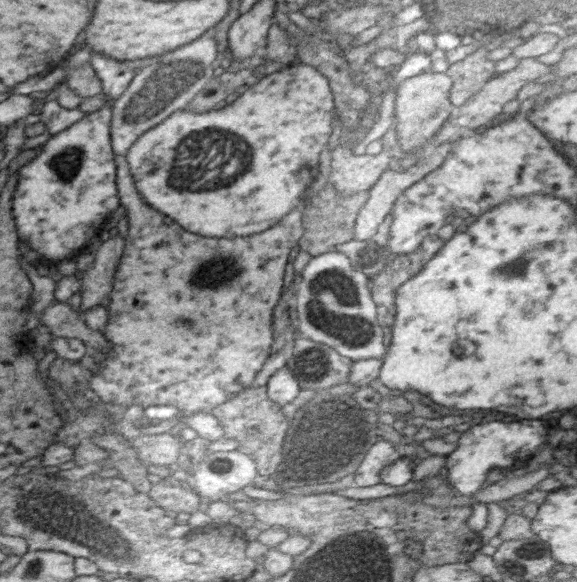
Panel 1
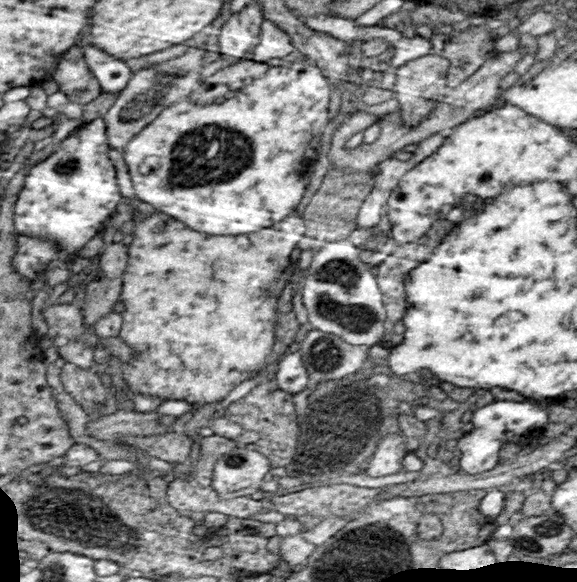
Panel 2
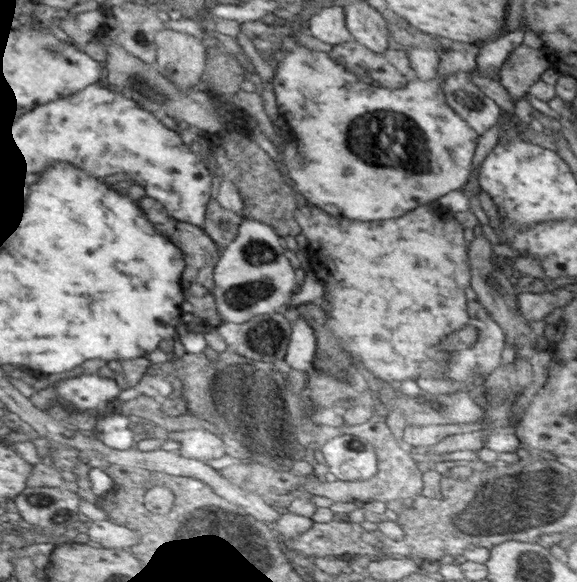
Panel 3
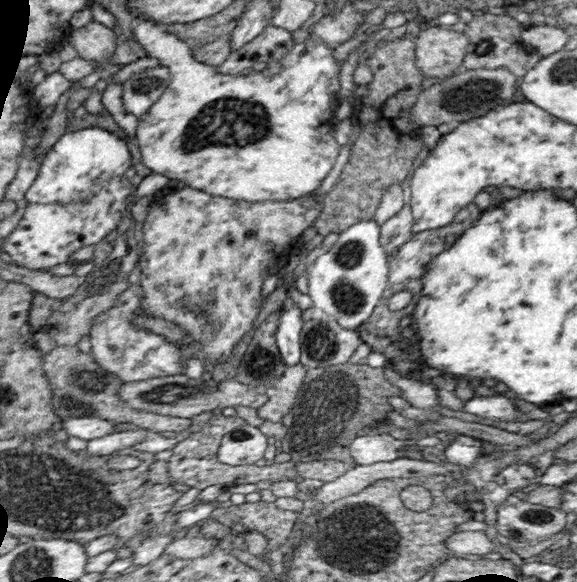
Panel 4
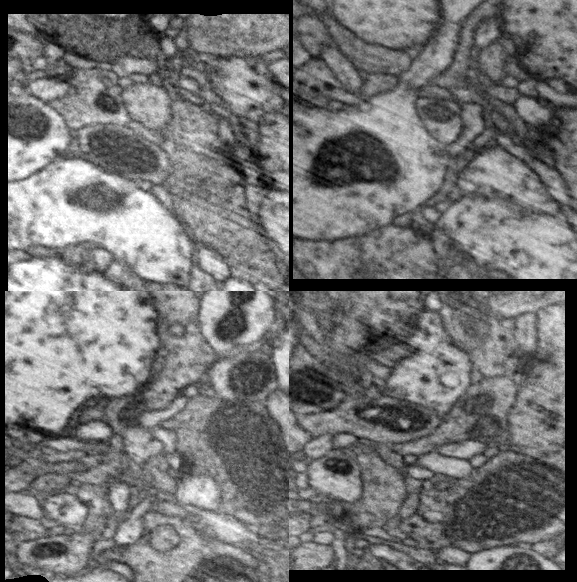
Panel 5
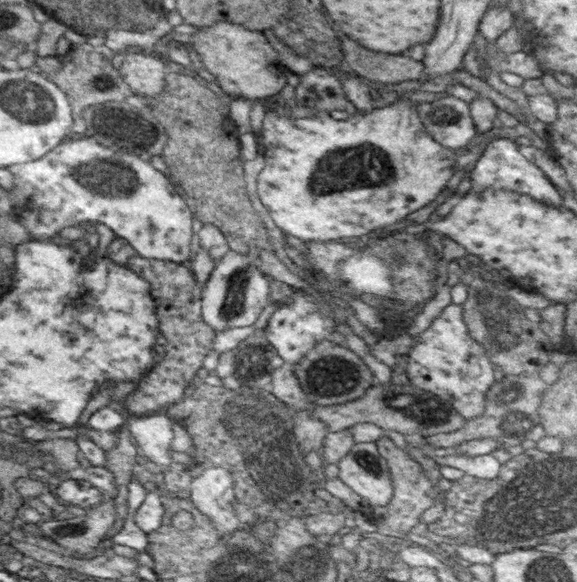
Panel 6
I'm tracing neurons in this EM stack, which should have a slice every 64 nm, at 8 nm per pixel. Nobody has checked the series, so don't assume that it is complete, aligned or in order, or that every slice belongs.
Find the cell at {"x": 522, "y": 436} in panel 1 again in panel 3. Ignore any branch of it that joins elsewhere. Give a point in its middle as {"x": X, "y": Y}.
{"x": 96, "y": 393}

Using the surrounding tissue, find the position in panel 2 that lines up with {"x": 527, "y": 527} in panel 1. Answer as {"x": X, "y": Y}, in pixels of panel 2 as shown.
{"x": 545, "y": 507}

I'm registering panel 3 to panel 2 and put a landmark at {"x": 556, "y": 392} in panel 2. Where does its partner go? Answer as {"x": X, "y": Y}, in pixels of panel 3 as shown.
{"x": 35, "y": 366}

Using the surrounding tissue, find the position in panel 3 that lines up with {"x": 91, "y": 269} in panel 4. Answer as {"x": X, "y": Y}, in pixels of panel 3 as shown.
{"x": 512, "y": 282}

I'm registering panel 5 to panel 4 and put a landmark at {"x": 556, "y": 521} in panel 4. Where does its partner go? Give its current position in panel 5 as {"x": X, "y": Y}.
{"x": 23, "y": 557}

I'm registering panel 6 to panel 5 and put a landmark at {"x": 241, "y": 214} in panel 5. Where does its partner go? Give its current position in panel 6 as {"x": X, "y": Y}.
{"x": 238, "y": 187}

